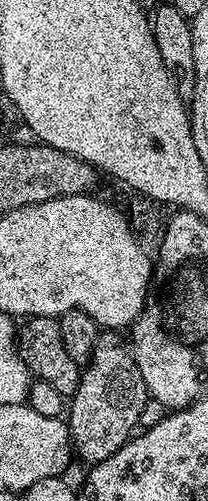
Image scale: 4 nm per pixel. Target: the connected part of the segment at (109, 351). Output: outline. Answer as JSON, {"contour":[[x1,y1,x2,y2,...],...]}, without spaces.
{"contour":[[100,331,93,354,88,358,79,377,75,395,70,397,65,412,65,423,71,432,73,452,94,466,105,462,122,444,131,439,140,427,141,410,149,399,147,387,137,370,137,362,131,356,130,347,118,331]]}

